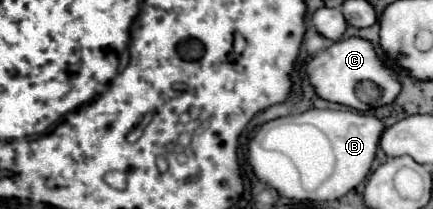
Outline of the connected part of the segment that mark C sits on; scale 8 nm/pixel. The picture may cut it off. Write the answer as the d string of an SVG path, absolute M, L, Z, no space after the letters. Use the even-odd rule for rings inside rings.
M361 37L337 41L331 47L327 47L325 51L321 51L315 59L311 59L307 63L307 75L309 75L311 85L315 87L315 91L321 99L341 103L345 107L353 107L359 111L367 111L367 109L377 107L377 105L389 105L401 93L401 83L399 83L395 71L377 55L375 47L367 39L361 39ZM361 81L373 81L381 89L381 97L377 103L367 105L357 97L355 87Z

